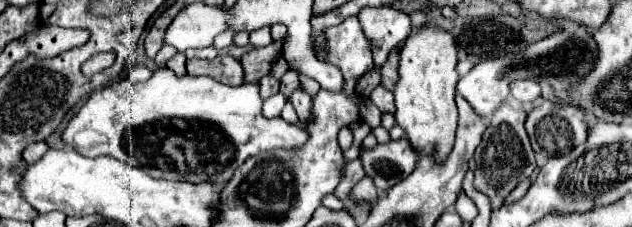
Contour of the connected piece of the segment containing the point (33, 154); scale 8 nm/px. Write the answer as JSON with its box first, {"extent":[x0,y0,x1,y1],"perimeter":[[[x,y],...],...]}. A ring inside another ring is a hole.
{"extent":[25,142,49,164],"perimeter":[[[45,142],[29,144],[29,146],[25,148],[25,162],[27,162],[27,164],[33,164],[33,162],[35,162],[35,160],[39,160],[47,150],[49,150],[49,146],[47,146]]]}

